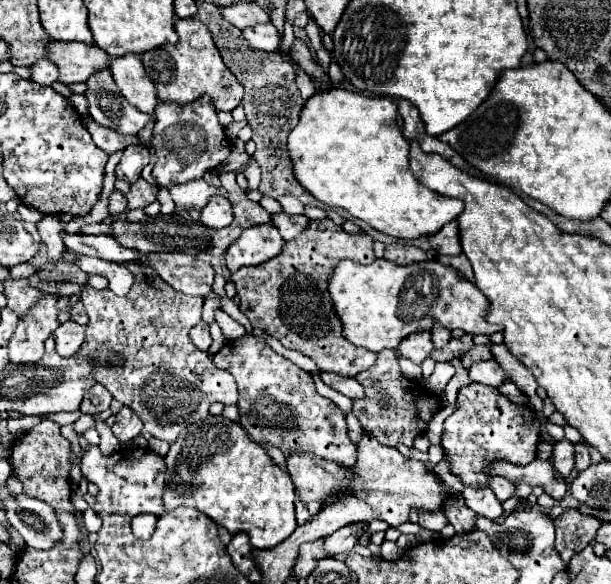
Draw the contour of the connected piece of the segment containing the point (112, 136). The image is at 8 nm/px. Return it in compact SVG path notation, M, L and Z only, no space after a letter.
M90 115L84 117L84 127L94 135L94 143L96 143L100 149L104 149L108 155L112 155L112 153L116 153L116 151L120 151L120 149L126 149L128 145L134 145L134 143L142 145L142 141L140 141L138 135L122 135L122 133L118 133L116 129L100 127L100 125L96 125L96 123L90 119Z

